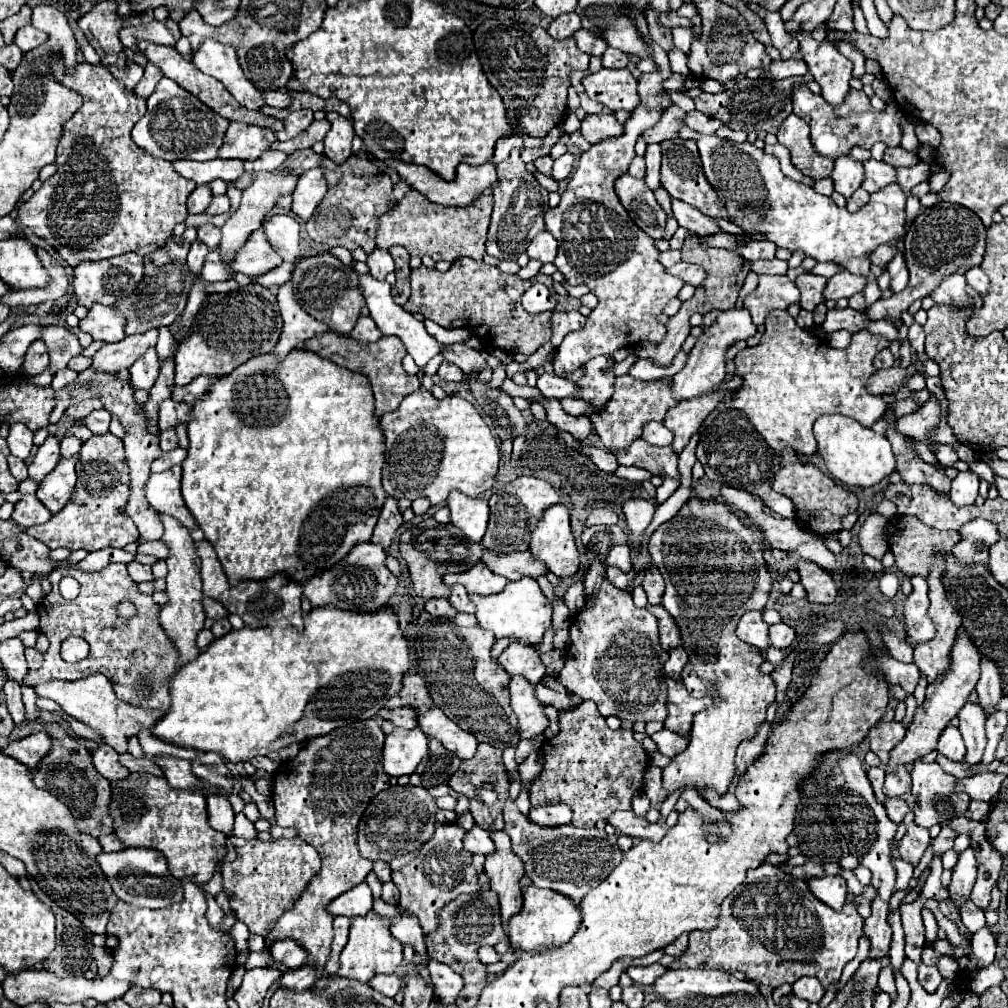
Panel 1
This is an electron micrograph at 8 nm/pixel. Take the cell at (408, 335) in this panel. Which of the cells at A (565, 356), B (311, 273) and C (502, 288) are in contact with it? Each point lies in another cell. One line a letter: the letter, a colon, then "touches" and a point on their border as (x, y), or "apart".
A: apart
B: touches (360, 290)
C: touches (407, 310)

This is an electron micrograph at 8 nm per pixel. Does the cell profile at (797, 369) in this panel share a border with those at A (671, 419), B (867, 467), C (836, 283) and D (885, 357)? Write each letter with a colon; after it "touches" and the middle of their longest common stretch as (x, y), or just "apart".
A: touches (715, 408)
B: touches (835, 414)
C: apart
D: touches (875, 356)

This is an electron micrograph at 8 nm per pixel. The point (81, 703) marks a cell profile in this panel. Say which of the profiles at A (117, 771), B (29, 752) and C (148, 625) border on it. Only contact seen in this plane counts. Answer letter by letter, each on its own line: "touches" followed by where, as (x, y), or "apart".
A: touches (112, 748)
B: apart
C: touches (111, 685)

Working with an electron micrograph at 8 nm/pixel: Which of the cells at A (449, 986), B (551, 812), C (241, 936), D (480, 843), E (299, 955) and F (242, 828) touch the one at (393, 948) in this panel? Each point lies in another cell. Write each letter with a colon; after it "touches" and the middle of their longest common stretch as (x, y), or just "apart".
A: apart
B: apart
C: apart
D: apart
E: apart
F: apart

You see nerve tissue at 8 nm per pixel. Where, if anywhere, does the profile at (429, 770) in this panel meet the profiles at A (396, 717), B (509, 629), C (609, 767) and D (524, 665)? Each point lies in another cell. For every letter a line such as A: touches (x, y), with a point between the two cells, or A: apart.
A: apart
B: apart
C: apart
D: apart

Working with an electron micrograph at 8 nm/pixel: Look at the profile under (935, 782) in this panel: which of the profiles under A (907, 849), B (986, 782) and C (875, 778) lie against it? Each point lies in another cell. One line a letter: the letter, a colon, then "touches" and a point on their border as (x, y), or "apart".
A: touches (913, 812)
B: touches (962, 791)
C: apart

